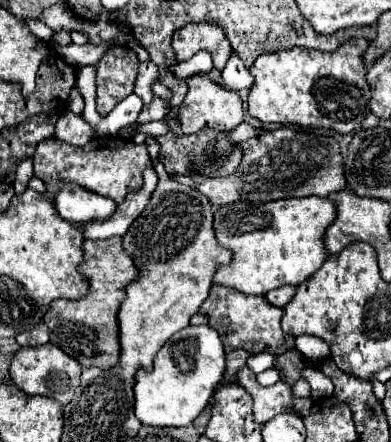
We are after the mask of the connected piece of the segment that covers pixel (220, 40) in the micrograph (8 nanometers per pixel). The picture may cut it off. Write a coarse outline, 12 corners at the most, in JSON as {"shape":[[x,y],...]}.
{"shape":[[190,23],[172,37],[176,59],[200,49],[224,69],[232,47],[224,31],[210,23]]}

